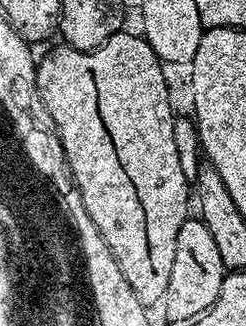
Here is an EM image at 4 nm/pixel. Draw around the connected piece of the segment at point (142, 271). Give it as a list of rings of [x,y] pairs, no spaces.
[[[123,29],[117,35],[108,37],[104,45],[100,45],[91,51],[78,51],[75,47],[58,45],[55,51],[50,51],[46,56],[37,60],[38,90],[42,92],[42,100],[52,113],[52,121],[56,121],[58,136],[63,143],[66,160],[69,163],[70,172],[74,183],[79,189],[80,197],[83,198],[84,209],[96,225],[96,229],[102,234],[104,241],[115,255],[124,277],[134,294],[135,300],[147,305],[161,304],[168,289],[168,276],[172,273],[172,260],[176,258],[176,233],[180,233],[180,225],[188,218],[186,206],[192,203],[192,187],[184,177],[180,169],[179,154],[176,153],[175,138],[173,137],[173,123],[176,111],[170,108],[170,87],[166,84],[164,64],[157,53],[152,49],[146,38],[141,34],[129,35],[129,30]]]

